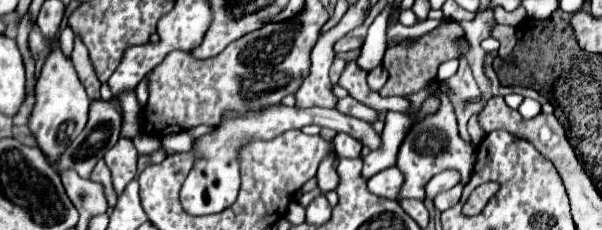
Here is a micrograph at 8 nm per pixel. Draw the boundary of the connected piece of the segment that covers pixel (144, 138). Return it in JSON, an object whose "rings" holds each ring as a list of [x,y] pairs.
{"rings":[[[136,135],[132,141],[134,141],[134,145],[136,145],[136,149],[138,149],[140,153],[152,153],[152,151],[156,151],[156,149],[162,149],[160,139],[156,139],[156,137],[152,137],[152,135]]]}

